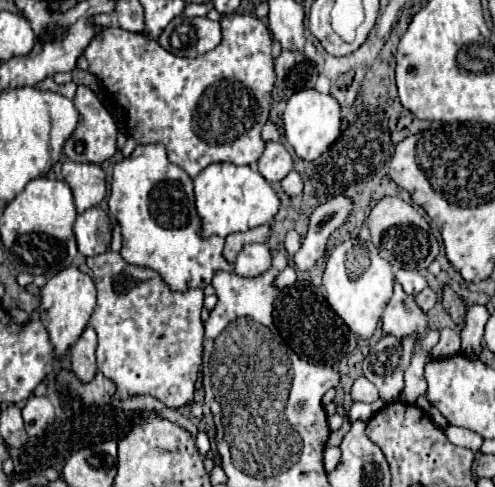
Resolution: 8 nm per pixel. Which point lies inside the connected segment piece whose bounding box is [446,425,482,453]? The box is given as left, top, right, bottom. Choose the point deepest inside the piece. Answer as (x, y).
(458, 436)

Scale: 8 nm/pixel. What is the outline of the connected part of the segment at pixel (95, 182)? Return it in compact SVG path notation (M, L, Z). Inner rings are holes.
M64 161L62 175L72 189L78 213L100 205L106 195L106 173L96 163Z

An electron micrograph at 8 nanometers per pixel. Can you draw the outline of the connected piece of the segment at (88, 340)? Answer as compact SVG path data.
M86 327L78 343L70 349L70 361L72 361L72 371L82 383L90 383L94 375L98 373L98 363L96 363L96 347L98 347L98 337L92 327Z

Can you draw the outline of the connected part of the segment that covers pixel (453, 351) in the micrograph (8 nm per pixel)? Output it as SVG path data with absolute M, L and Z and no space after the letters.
M442 329L440 331L440 341L432 349L434 359L444 359L460 353L460 331L456 329Z

